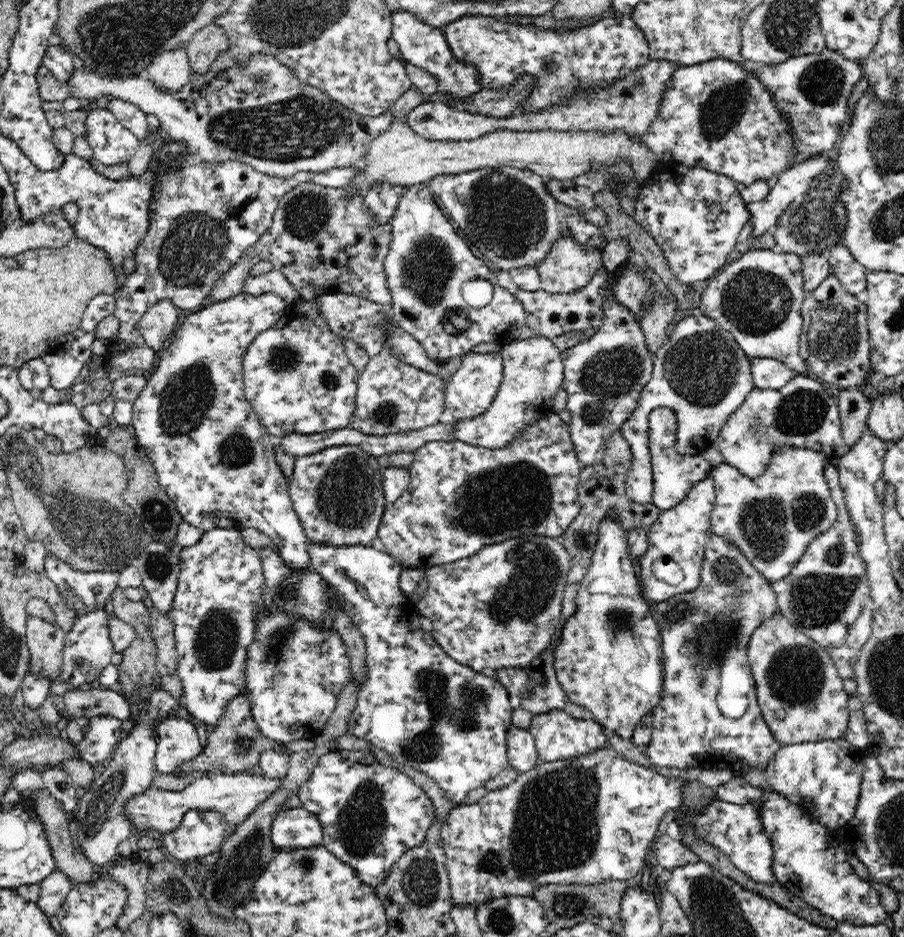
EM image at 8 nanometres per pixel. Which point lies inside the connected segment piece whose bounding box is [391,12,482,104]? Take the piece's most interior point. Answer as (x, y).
(420, 44)

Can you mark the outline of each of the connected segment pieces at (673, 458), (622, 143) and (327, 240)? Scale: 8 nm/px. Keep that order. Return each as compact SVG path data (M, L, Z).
M656 408L649 416L649 446L654 476L653 502L661 511L674 508L686 498L691 488L701 480L708 478L713 467L701 455L682 455L675 448L677 420L673 410Z
M413 85L410 90L402 95L392 106L392 124L386 132L382 132L378 138L370 142L370 146L364 152L364 160L360 166L364 166L366 172L360 174L362 182L366 182L366 190L378 183L390 183L398 187L409 187L411 184L429 183L435 176L447 173L470 172L478 168L496 168L510 166L522 170L531 170L538 173L542 180L547 182L551 177L558 180L570 180L570 176L578 176L578 172L586 172L590 164L614 164L614 160L630 160L634 164L633 171L636 174L638 184L642 185L652 176L654 168L659 162L659 156L647 150L646 143L642 143L641 137L638 140L626 140L622 136L622 131L606 132L606 136L598 136L598 131L558 131L558 132L538 132L538 131L492 131L490 136L482 135L482 140L457 140L457 141L435 141L426 142L423 136L418 136L409 127L407 114L419 104L426 102L428 95L422 94Z
M311 182L294 187L279 200L269 231L252 247L248 247L237 263L214 282L214 288L210 290L212 298L216 298L214 303L244 294L245 280L252 265L259 260L268 260L274 269L278 269L292 283L304 301L317 299L326 294L348 293L390 306L393 300L386 284L384 260L391 242L391 224L375 224L374 215L370 215L362 200L362 193L358 193L353 199L346 199L344 187L323 187Z

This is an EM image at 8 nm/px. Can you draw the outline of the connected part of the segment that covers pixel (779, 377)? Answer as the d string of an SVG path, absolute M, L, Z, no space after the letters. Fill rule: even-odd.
M750 358L750 362L753 383L759 389L782 388L796 375L795 371L788 368L782 361L776 360L776 358Z

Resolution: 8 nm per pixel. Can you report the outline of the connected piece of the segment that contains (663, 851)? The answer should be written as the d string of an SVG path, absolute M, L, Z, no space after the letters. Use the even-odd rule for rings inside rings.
M667 834L656 837L655 845L657 863L668 870L701 861L682 841L674 840Z

